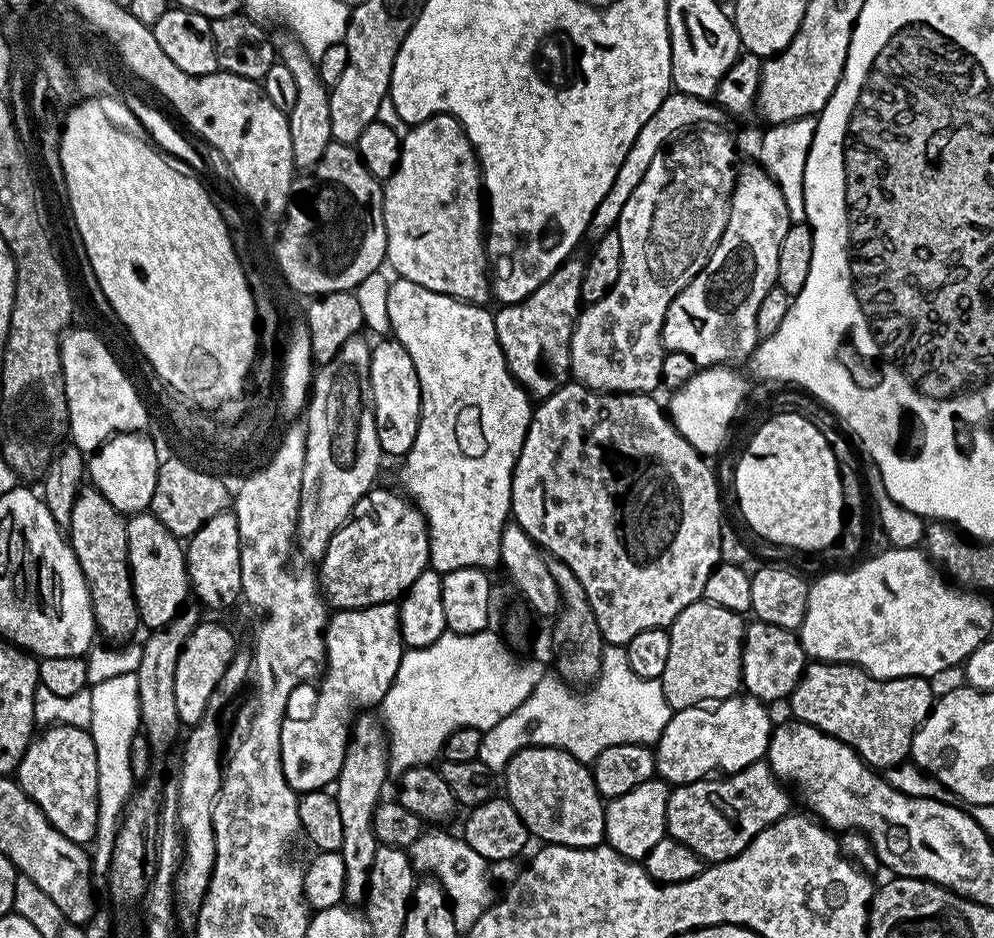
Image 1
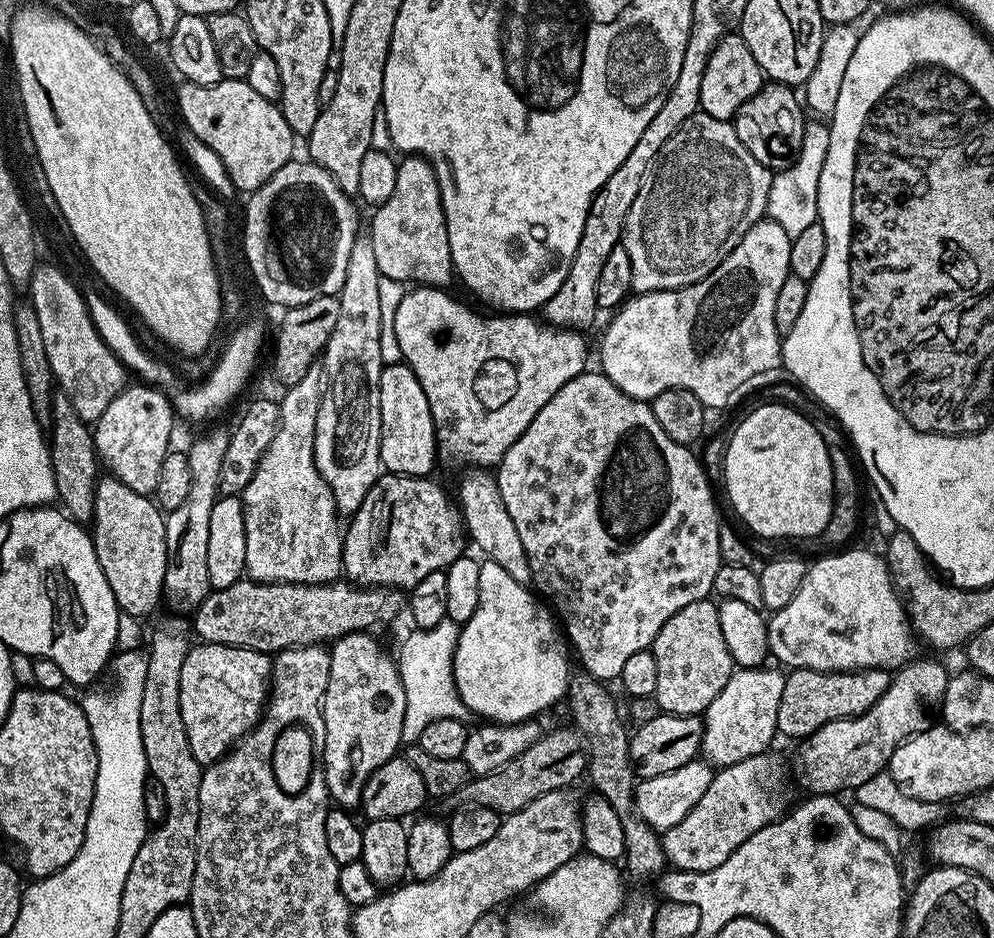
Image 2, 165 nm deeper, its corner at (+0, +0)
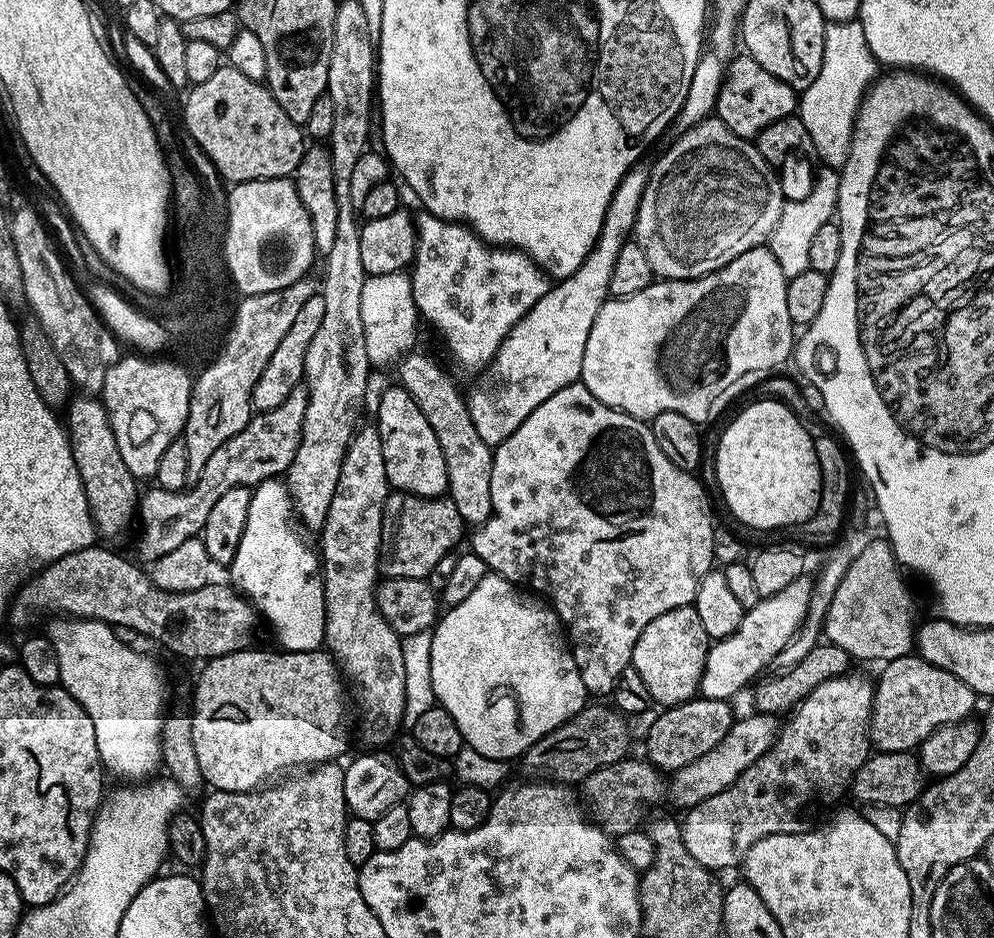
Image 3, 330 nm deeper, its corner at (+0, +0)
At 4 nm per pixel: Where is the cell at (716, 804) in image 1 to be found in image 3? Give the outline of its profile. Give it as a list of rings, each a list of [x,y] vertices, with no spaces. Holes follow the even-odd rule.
[[[919,654],[903,656],[887,661],[880,672],[872,694],[872,747],[876,752],[912,752],[919,749],[923,740],[934,730],[947,724],[957,724],[960,720],[969,719],[976,708],[978,697],[966,682],[962,682],[953,672],[942,670],[926,662]]]

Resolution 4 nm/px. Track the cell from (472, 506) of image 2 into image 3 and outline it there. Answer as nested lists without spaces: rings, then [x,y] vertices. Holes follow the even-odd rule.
[[[420,350],[413,351],[404,357],[398,365],[400,371],[399,387],[406,389],[410,398],[426,414],[426,422],[430,422],[430,430],[434,430],[434,438],[438,438],[438,446],[442,446],[442,458],[446,458],[446,474],[448,475],[447,499],[458,506],[458,514],[462,514],[465,525],[479,526],[490,518],[492,507],[490,506],[490,470],[492,469],[493,449],[486,442],[482,442],[482,437],[478,435],[478,430],[474,427],[474,418],[470,418],[468,402],[463,391],[456,389],[456,384],[431,360],[428,356],[423,356]]]

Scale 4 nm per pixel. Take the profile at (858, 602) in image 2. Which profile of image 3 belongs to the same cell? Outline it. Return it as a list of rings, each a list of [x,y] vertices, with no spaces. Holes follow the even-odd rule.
[[[802,575],[790,582],[786,590],[778,590],[778,594],[760,599],[754,607],[745,611],[734,634],[715,641],[709,647],[704,676],[700,679],[699,695],[703,699],[731,701],[732,696],[738,695],[748,683],[751,685],[761,675],[759,672],[767,664],[771,665],[778,654],[782,654],[790,638],[794,638],[794,634],[802,626],[807,606],[812,601],[814,584],[808,579],[807,575]]]

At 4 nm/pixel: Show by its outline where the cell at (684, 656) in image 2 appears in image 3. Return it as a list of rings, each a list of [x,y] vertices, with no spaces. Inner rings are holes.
[[[687,604],[678,610],[666,610],[666,614],[654,618],[654,622],[642,630],[642,638],[634,642],[630,666],[638,670],[642,682],[646,682],[653,705],[685,704],[699,693],[709,647],[710,641],[702,626],[702,618],[698,618],[698,610],[692,604]]]

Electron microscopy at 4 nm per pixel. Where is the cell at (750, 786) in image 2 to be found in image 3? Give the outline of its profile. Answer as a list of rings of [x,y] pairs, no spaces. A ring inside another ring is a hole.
[[[845,674],[838,678],[830,678],[796,705],[794,711],[787,717],[788,725],[779,729],[776,743],[750,770],[746,770],[722,794],[714,794],[714,798],[706,798],[698,802],[698,806],[687,809],[683,813],[680,829],[686,842],[686,850],[697,862],[702,862],[710,870],[732,868],[743,861],[744,855],[762,838],[770,834],[793,831],[792,819],[796,811],[807,802],[811,796],[832,796],[849,787],[856,771],[867,762],[872,747],[872,694],[873,681],[864,676]]]

